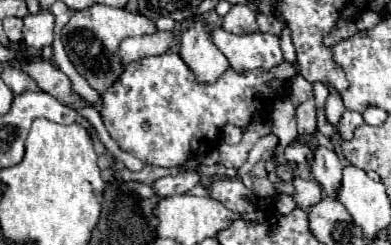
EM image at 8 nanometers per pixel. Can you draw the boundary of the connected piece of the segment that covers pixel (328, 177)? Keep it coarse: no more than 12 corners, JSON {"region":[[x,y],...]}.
{"region":[[317,144],[311,154],[311,174],[327,196],[341,182],[343,164],[335,150]]}

